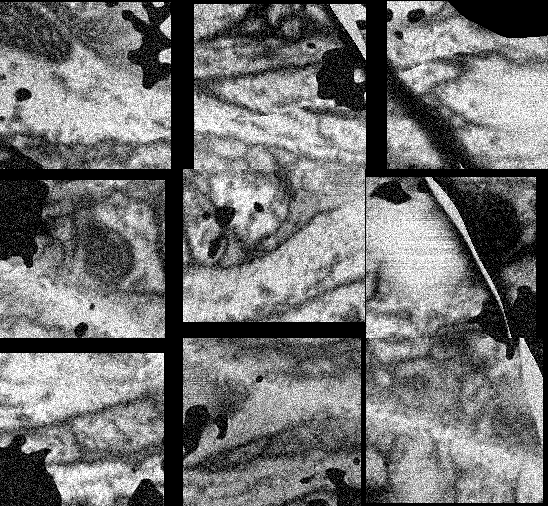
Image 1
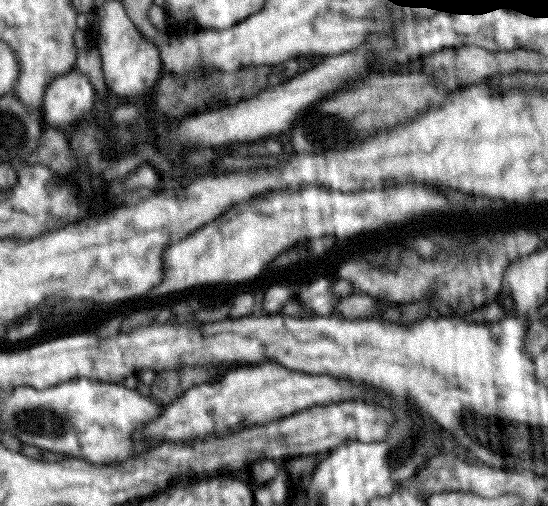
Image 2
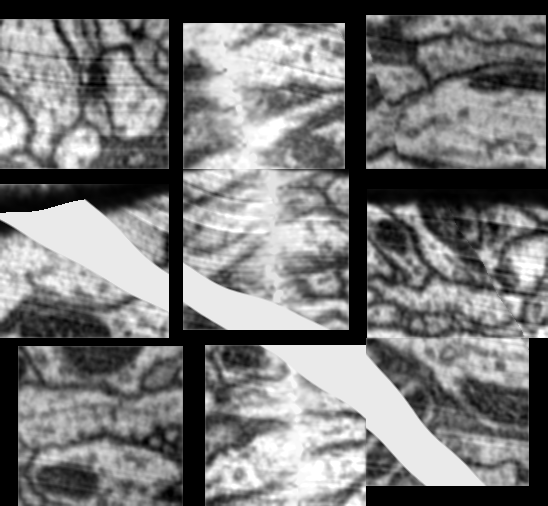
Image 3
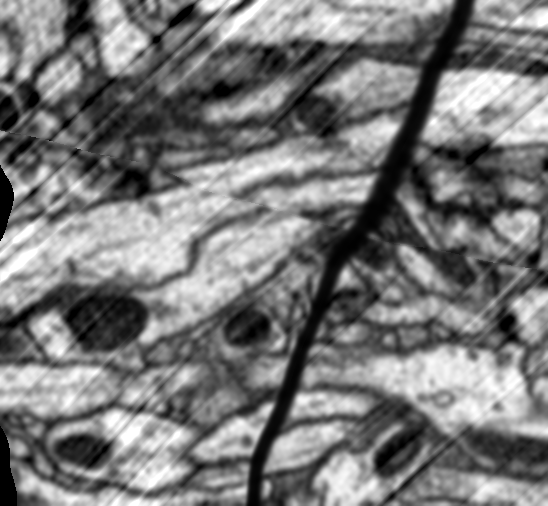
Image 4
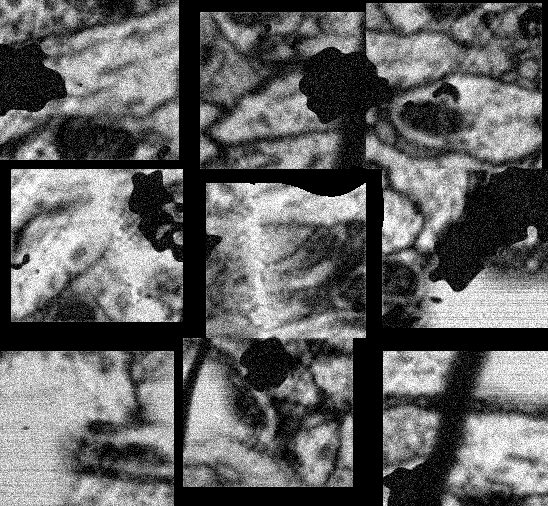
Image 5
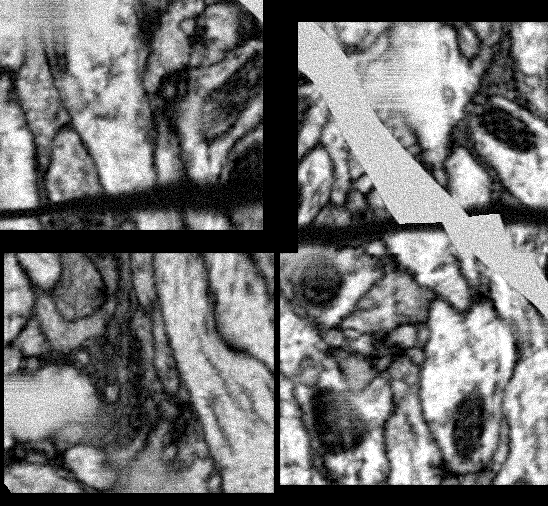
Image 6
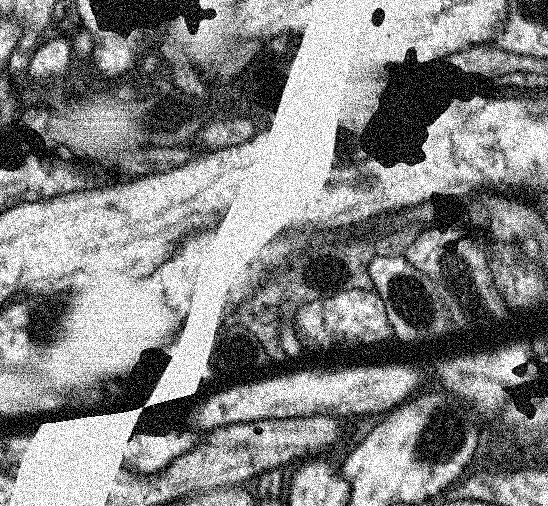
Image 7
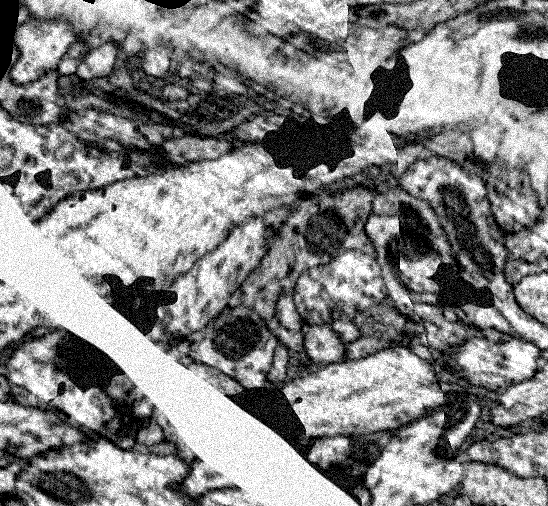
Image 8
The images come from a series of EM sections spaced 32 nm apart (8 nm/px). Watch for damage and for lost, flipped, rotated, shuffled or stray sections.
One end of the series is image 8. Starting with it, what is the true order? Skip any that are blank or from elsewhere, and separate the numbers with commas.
8, 7, 6, 5, 4, 3, 2, 1

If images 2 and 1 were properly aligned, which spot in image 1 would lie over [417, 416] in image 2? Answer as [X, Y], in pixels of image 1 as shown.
[108, 57]

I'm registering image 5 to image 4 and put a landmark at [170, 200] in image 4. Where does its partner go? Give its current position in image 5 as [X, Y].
[152, 25]

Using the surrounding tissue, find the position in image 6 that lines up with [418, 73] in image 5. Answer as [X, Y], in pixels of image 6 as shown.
[424, 449]

